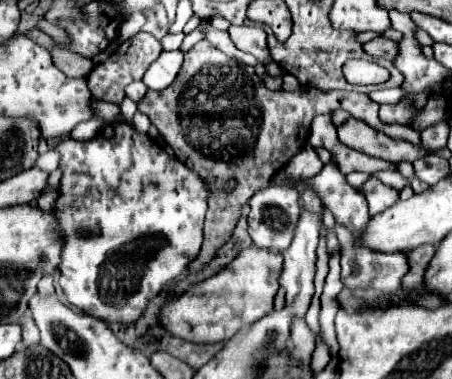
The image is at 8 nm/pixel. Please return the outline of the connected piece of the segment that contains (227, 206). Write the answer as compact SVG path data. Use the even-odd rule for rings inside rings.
M207 40L197 42L185 54L185 62L173 84L161 92L149 90L145 94L139 102L139 112L149 116L163 140L175 150L177 158L209 182L213 190L205 220L205 242L199 258L189 266L203 266L215 256L215 252L231 238L243 204L251 198L253 188L265 188L273 174L277 174L307 144L309 124L317 114L329 114L337 108L347 110L353 118L367 122L391 138L407 142L419 138L419 132L409 130L407 126L383 124L377 116L379 104L367 94L345 90L271 92L251 66L227 58ZM229 180L237 182L233 192L225 190Z

